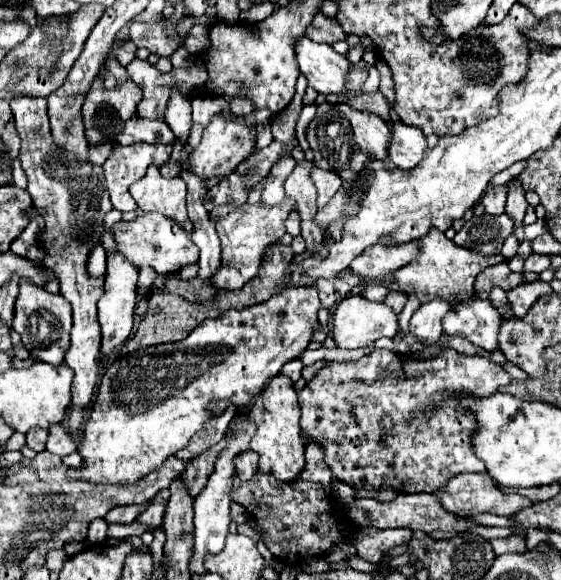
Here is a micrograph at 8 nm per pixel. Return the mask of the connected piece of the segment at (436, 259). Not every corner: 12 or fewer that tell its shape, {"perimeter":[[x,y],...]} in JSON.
{"perimeter":[[437,228],[395,272],[419,302],[465,300],[501,254],[481,256]]}

